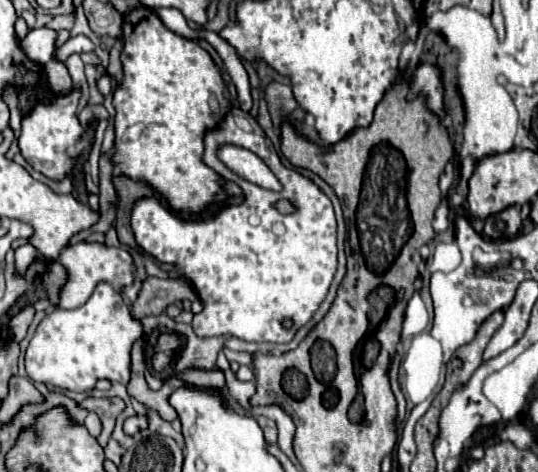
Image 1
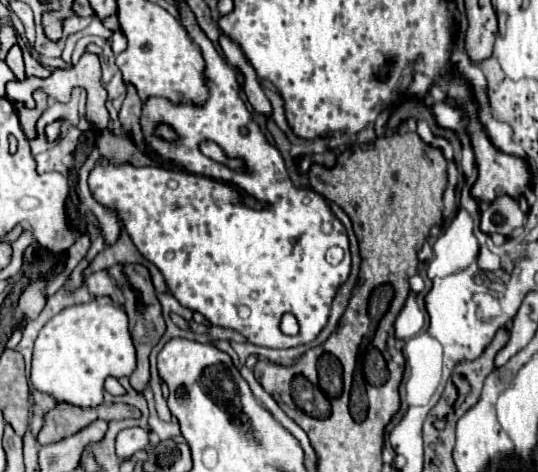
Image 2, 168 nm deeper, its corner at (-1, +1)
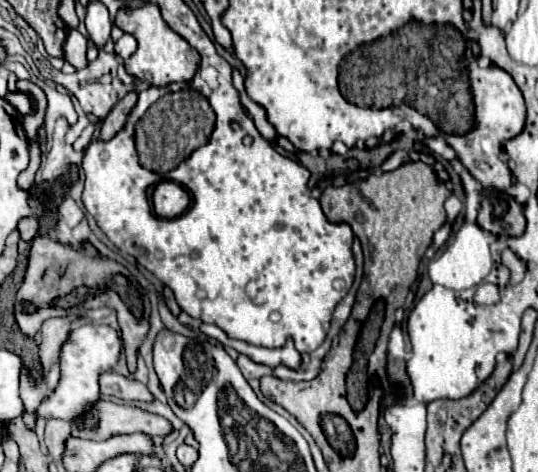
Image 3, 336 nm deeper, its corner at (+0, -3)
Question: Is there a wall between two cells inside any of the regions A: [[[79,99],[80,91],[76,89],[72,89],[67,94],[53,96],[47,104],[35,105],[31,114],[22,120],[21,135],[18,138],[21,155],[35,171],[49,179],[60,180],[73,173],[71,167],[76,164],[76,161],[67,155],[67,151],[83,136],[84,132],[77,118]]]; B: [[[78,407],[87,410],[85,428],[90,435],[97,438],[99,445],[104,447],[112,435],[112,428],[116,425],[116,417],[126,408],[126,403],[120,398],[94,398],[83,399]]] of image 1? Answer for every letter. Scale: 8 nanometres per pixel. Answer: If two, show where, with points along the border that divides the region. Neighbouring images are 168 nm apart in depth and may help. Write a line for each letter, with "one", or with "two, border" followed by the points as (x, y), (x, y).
A: one
B: two, border (88, 412), (93, 411), (98, 416), (101, 426), (98, 437)

